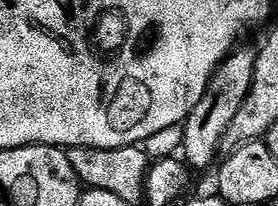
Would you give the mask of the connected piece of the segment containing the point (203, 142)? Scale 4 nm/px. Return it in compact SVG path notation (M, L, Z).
M245 45L232 50L230 56L219 65L218 71L211 77L206 94L184 121L181 153L192 170L207 168L214 161L217 151L220 152L224 133L251 90L256 56L256 50L251 50Z

